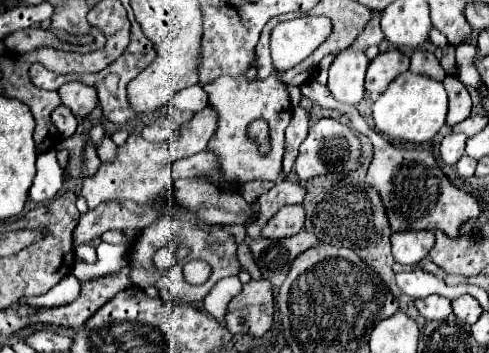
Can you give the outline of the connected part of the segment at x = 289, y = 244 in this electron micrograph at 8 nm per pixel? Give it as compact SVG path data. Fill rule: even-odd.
M300 231L294 237L288 239L280 239L280 241L270 241L270 239L252 239L246 237L246 243L250 245L254 259L262 271L264 277L272 277L272 275L286 275L292 261L304 253L306 249L314 247L320 243L320 239L314 233L308 231Z

